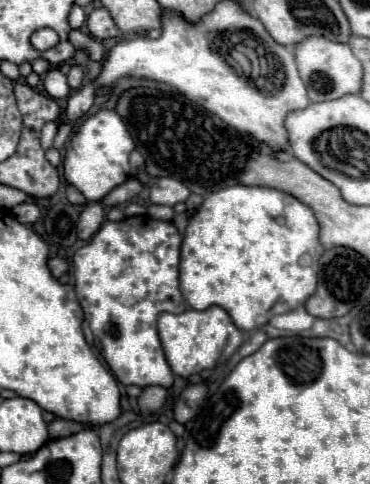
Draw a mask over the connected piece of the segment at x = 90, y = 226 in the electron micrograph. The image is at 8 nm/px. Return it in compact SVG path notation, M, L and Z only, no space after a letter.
M97 202L97 204L89 204L81 216L79 216L79 224L77 224L77 236L79 240L87 242L91 240L91 236L101 228L101 224L105 222L105 212L103 212L103 206Z

